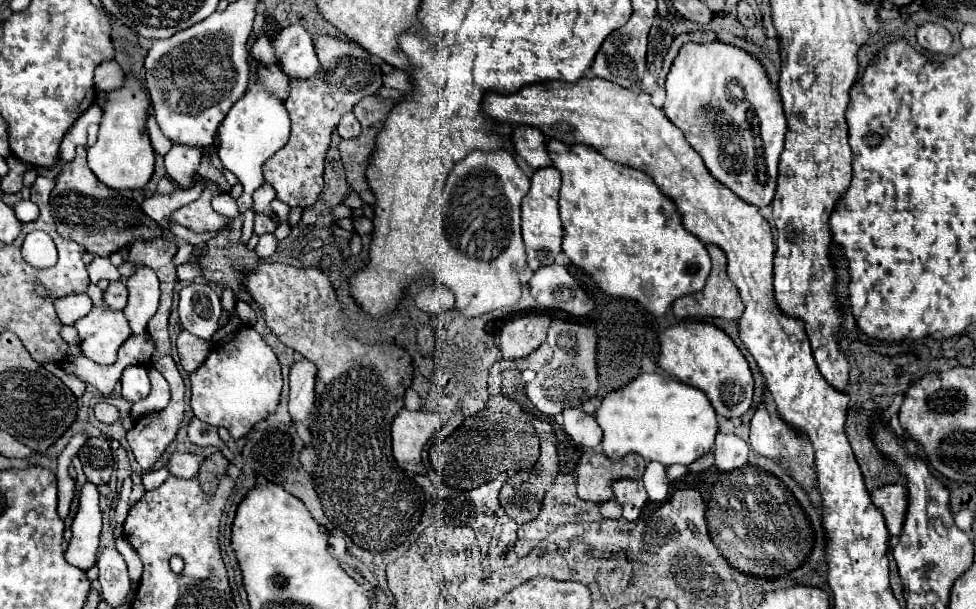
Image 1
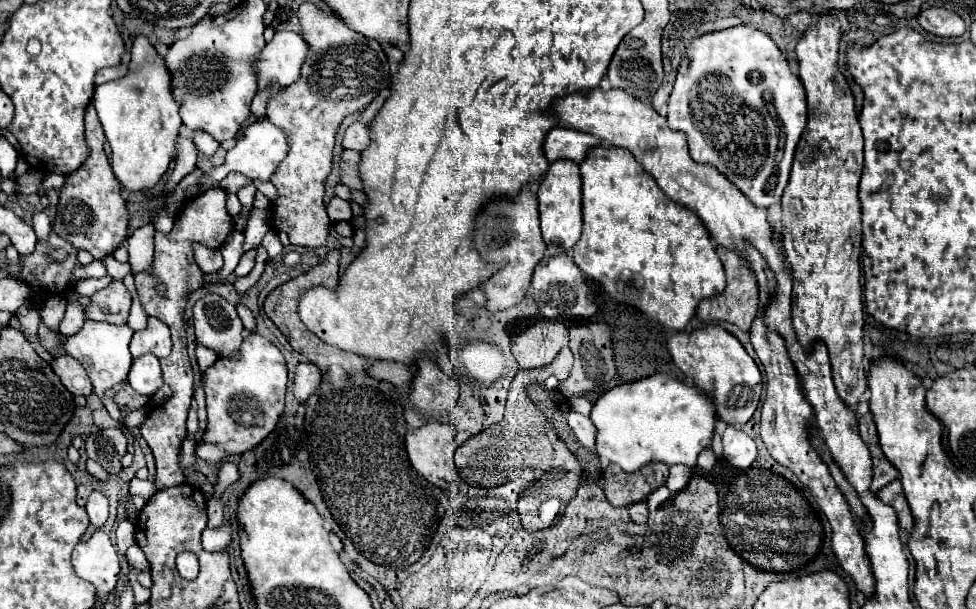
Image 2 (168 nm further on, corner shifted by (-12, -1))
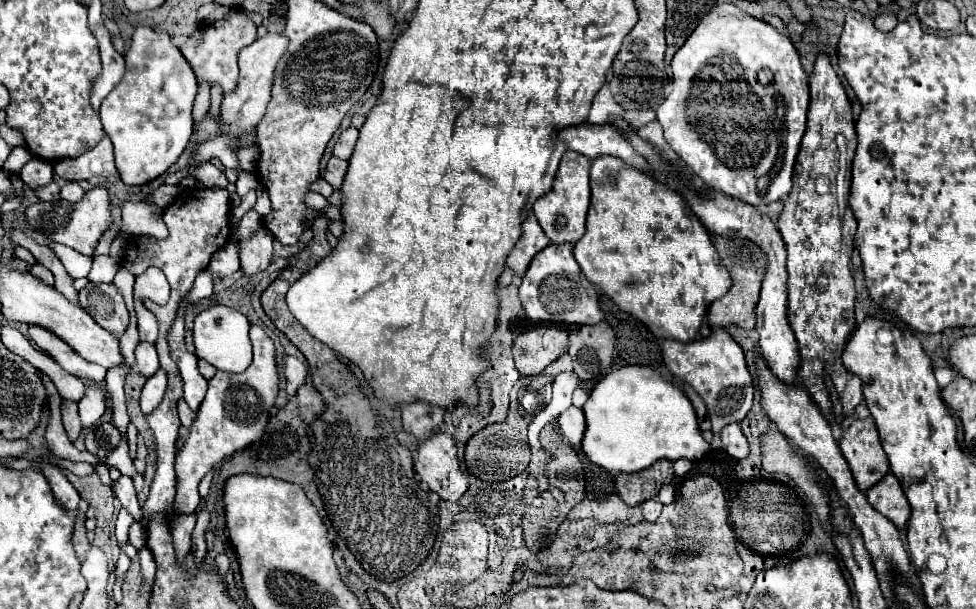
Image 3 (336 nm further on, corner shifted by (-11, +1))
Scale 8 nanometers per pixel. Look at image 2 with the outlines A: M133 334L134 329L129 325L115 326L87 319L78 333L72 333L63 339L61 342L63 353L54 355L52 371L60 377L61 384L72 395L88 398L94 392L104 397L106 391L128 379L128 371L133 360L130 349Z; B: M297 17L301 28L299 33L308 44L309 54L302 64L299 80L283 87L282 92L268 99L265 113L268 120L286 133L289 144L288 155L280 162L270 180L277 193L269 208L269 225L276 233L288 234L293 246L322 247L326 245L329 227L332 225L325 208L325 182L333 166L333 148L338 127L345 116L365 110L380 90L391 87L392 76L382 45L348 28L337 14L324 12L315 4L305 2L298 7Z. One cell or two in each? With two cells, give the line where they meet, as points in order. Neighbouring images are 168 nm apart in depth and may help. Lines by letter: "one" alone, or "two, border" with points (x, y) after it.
A: two, border (63, 353), (70, 355), (83, 368), (93, 391)
B: one

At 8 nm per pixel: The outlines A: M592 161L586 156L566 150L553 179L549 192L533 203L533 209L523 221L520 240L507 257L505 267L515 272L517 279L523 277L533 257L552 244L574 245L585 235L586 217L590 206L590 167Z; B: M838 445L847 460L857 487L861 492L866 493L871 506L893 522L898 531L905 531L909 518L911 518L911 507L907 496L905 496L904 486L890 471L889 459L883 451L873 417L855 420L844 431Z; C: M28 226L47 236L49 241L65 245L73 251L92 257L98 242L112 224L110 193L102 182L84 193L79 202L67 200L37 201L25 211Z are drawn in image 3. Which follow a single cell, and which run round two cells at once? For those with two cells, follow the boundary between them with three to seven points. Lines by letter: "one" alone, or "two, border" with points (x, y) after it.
A: two, border (531, 211), (540, 227), (550, 242)
B: two, border (890, 471), (877, 481), (866, 493)
C: one

